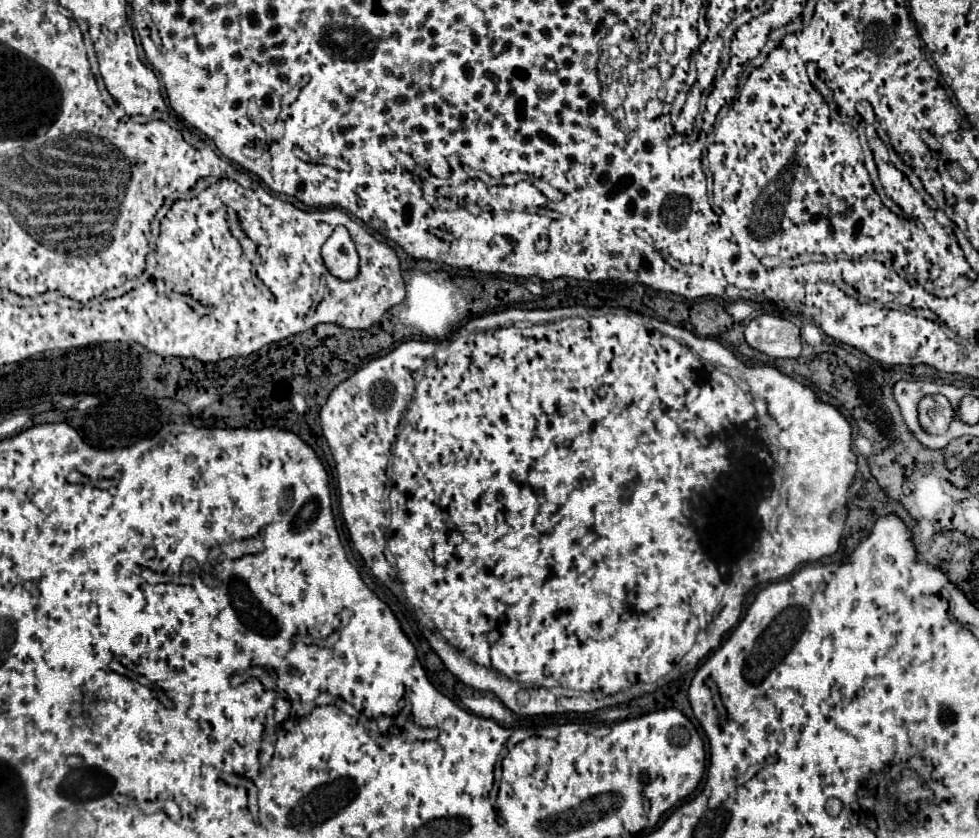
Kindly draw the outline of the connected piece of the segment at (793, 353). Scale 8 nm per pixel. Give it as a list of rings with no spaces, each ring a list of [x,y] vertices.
[[[763,314],[745,328],[745,340],[751,348],[773,358],[797,358],[801,354],[799,328],[779,316]]]

